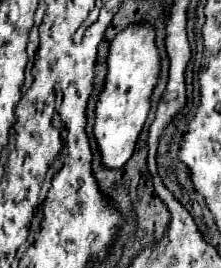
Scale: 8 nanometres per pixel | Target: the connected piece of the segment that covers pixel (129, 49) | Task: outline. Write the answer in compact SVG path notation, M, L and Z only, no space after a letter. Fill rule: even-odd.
M150 24L128 26L110 42L108 72L104 92L100 92L94 108L94 138L102 154L102 166L110 170L122 168L134 152L138 134L150 110L150 94L160 72L160 56L154 44L154 28Z

